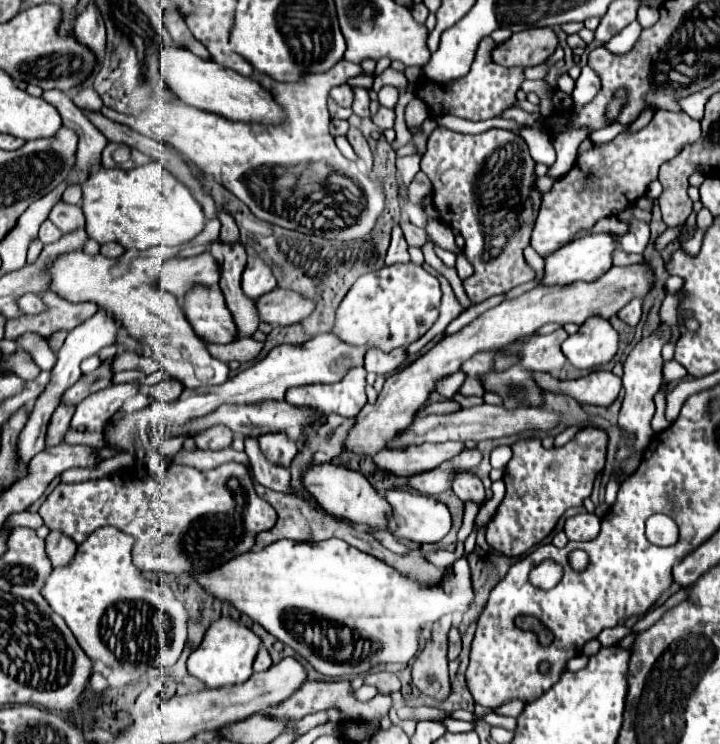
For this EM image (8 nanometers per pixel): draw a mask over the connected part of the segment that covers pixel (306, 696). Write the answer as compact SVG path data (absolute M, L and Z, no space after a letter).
M306 681L290 699L286 699L278 709L272 711L272 717L276 719L302 719L310 713L316 711L326 711L326 709L340 709L344 711L348 717L352 717L354 721L364 721L364 719L380 719L382 715L388 713L392 705L392 699L388 695L376 695L370 701L360 701L354 695L354 689L350 685L350 681L334 681L334 683L324 683L324 681Z

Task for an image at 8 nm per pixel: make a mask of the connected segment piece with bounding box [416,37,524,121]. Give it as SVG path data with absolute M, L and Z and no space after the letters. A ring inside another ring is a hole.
M490 37L482 39L468 75L456 79L456 81L450 81L448 83L450 91L446 91L442 85L436 85L436 83L430 83L430 81L422 81L416 87L416 95L432 111L458 115L458 117L464 117L468 121L484 121L484 119L492 119L492 117L500 115L504 109L512 107L512 103L516 101L516 91L520 89L520 83L524 81L524 75L522 75L520 67L506 69L506 67L500 67L500 65L492 63L492 59L490 59L490 51L492 49L494 49L494 41Z

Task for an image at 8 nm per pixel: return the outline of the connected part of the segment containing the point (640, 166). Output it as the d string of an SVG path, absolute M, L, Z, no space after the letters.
M656 111L652 121L638 133L618 135L614 141L580 155L576 165L542 195L542 205L532 231L534 251L540 257L548 257L579 231L592 228L598 219L624 211L628 207L628 191L630 207L634 207L636 199L646 193L648 183L658 177L660 165L678 155L684 145L696 143L700 135L700 123L688 115Z

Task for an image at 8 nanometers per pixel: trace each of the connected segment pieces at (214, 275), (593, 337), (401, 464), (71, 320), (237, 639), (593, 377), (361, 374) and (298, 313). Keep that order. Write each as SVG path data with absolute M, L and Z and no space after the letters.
M202 253L188 259L166 259L162 265L162 275L158 279L162 291L170 291L178 301L182 301L194 287L218 287L218 265L210 253Z
M590 317L584 321L584 325L578 329L576 335L570 335L562 343L562 353L578 369L598 369L616 357L618 345L620 345L620 337L614 331L614 327L610 325L610 321L600 319L600 317Z
M446 441L446 443L422 443L422 445L410 445L402 449L390 449L384 447L378 451L372 461L378 469L398 475L398 477L410 477L422 471L430 471L438 467L440 463L452 459L464 449L464 443L460 441Z
M46 291L42 295L48 311L40 315L22 315L20 319L12 319L6 323L6 339L16 339L26 331L36 331L40 335L50 335L58 329L74 329L88 317L96 313L98 307L92 303L66 303L60 295Z
M222 617L208 627L204 641L196 651L190 653L186 667L188 667L188 673L204 681L208 689L244 683L246 679L252 677L252 661L258 653L258 647L260 647L258 635L254 635L248 627L236 623L234 619Z
M592 371L590 375L574 381L558 381L548 373L536 373L536 379L542 389L554 395L570 397L578 403L602 403L606 407L614 403L622 389L620 377L610 371Z
M352 367L342 381L334 383L334 385L304 385L304 387L292 387L290 391L286 391L286 403L294 403L294 407L310 407L314 409L318 415L328 417L330 413L336 413L340 417L356 417L358 411L366 405L366 371L364 367Z
M276 287L274 291L262 295L258 301L258 313L262 321L272 325L292 325L306 319L314 311L314 301L298 295L296 291L286 291Z

